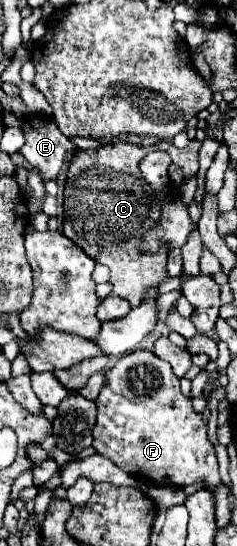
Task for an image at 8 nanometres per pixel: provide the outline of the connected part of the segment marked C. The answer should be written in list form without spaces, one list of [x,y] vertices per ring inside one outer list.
[[[191,141],[185,149],[177,149],[173,143],[155,143],[151,147],[115,143],[105,145],[99,151],[79,151],[71,159],[63,193],[63,233],[75,241],[93,261],[111,269],[109,281],[113,283],[113,293],[127,299],[133,307],[143,301],[149,289],[159,287],[169,279],[167,245],[161,245],[157,253],[143,253],[139,249],[145,233],[159,223],[161,209],[169,201],[165,189],[161,189],[157,197],[147,185],[145,177],[139,173],[139,161],[149,151],[167,151],[185,177],[193,177],[199,169],[199,149],[195,149],[195,141]]]

